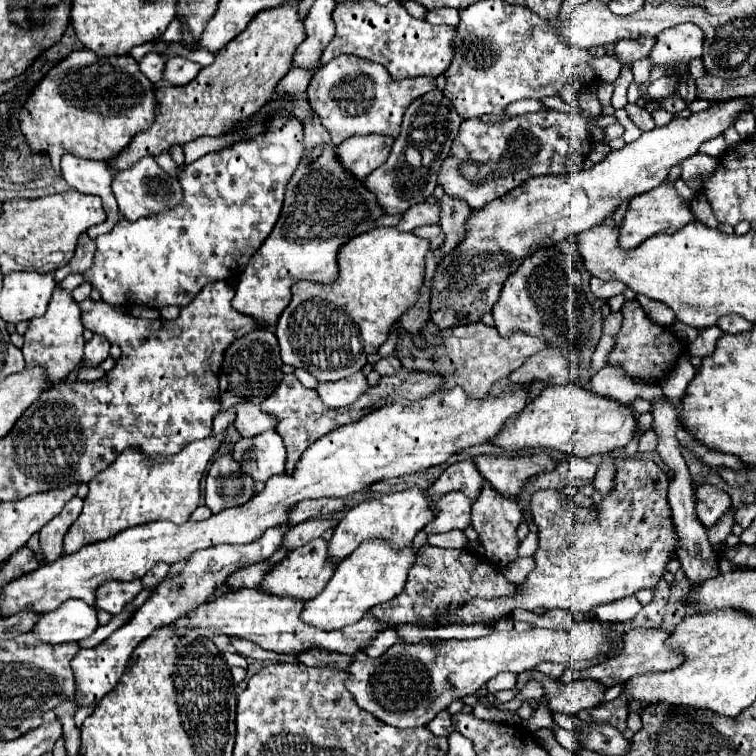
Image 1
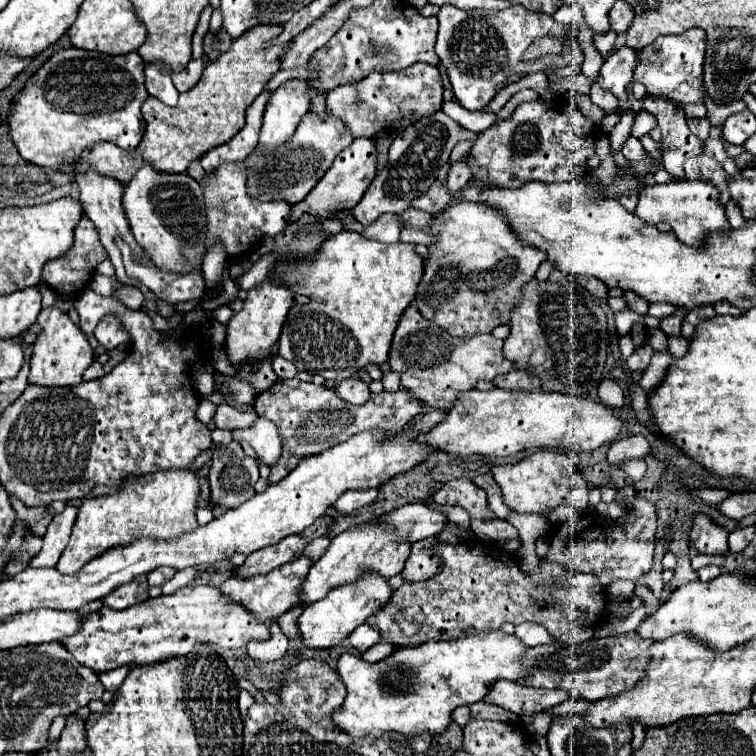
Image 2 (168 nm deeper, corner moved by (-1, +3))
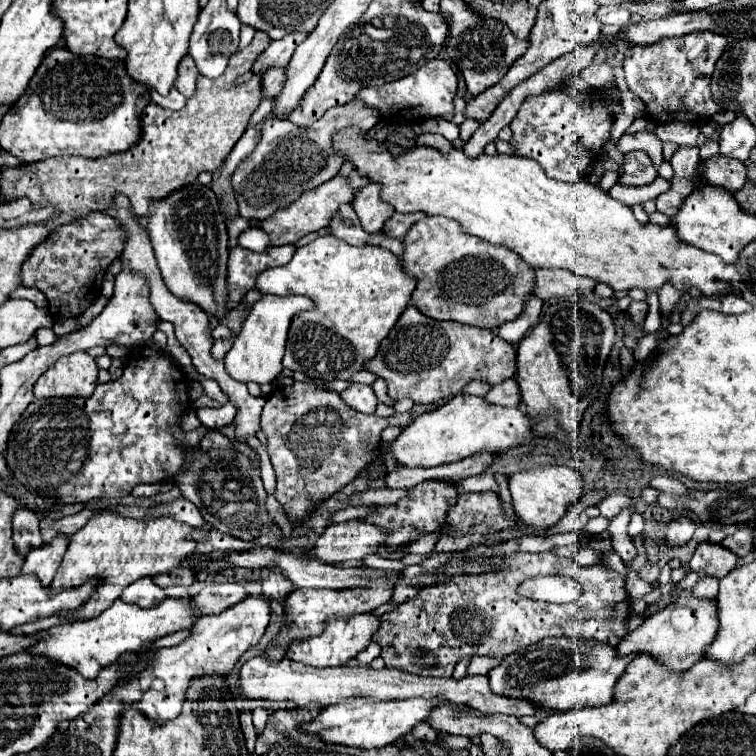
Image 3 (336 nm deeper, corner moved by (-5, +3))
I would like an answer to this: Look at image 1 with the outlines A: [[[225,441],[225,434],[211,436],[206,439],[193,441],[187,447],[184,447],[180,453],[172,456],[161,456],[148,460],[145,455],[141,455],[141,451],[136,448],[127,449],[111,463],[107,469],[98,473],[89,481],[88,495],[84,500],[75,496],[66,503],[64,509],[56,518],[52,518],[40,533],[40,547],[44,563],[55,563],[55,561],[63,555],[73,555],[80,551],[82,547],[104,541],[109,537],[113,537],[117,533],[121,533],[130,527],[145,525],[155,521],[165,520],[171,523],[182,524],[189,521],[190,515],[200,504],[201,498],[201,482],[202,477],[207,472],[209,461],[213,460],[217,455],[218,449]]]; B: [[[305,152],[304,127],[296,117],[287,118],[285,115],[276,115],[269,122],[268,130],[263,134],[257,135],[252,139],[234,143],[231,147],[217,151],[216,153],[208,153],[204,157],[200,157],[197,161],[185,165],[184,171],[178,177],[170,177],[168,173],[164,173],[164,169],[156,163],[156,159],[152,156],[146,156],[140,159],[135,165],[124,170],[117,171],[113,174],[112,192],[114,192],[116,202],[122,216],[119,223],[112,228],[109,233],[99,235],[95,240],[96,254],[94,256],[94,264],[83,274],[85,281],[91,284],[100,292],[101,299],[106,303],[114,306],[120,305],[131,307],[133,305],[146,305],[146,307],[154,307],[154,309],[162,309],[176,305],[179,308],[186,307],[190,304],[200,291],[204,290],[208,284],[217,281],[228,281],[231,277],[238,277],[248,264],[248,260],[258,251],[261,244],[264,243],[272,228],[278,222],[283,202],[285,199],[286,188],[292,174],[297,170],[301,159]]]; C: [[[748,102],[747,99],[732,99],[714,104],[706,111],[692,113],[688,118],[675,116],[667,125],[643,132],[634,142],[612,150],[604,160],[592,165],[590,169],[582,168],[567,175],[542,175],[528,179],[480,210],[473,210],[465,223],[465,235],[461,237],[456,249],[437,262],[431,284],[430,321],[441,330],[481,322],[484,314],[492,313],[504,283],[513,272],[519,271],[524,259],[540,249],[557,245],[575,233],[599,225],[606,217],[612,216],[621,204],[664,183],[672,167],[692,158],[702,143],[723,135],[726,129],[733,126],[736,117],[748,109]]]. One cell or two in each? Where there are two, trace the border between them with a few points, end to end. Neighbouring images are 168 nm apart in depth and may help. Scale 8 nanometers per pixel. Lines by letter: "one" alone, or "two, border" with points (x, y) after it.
A: two, border (83, 500), (79, 514), (63, 536), (61, 551), (63, 554)
B: two, border (177, 177), (183, 194), (182, 201), (177, 206), (138, 218), (133, 222), (122, 217)
C: one

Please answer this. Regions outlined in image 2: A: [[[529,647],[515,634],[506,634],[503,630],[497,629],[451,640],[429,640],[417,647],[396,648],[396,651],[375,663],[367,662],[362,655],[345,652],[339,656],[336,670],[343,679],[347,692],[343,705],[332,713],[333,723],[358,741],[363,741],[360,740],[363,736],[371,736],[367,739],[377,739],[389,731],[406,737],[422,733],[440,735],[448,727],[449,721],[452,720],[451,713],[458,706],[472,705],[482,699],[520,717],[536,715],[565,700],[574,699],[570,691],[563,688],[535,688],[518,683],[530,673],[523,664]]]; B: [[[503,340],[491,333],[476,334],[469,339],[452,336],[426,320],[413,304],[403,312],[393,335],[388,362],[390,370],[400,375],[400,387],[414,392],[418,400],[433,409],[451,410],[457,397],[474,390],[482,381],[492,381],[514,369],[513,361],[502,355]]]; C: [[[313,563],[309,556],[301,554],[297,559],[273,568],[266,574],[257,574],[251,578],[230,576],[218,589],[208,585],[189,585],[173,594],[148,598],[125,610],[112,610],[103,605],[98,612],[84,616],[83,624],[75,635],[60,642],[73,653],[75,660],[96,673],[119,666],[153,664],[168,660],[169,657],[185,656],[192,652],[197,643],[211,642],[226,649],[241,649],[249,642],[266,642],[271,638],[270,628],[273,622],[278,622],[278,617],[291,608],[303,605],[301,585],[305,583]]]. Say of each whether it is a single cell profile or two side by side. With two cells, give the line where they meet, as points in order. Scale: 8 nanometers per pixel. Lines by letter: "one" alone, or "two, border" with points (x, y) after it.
A: two, border (517, 681), (502, 678), (495, 680), (488, 686), (484, 698)
B: one
C: two, border (217, 589), (246, 607), (262, 620), (277, 617)

